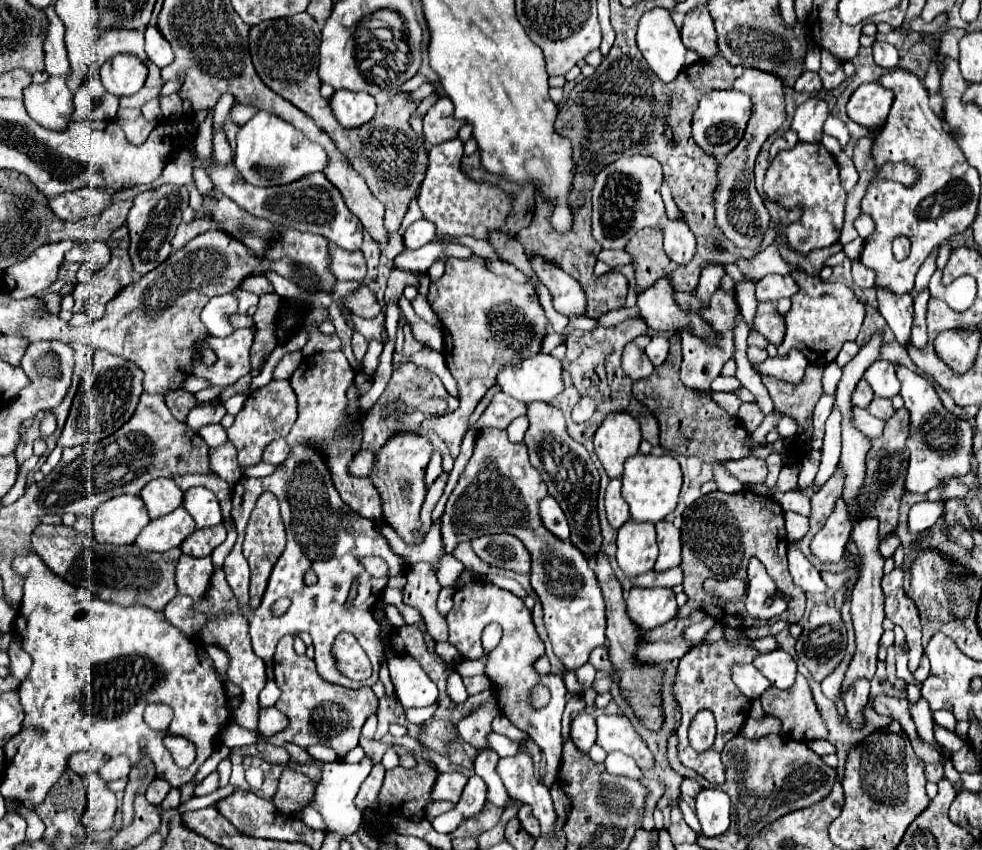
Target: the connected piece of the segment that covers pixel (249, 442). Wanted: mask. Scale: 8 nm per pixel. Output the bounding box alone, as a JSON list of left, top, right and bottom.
[226,381,296,471]

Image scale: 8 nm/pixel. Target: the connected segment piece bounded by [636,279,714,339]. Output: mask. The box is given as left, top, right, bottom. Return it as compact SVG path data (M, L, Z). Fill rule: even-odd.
M660 279L656 285L642 291L638 295L636 307L642 321L658 333L668 333L668 331L680 333L684 325L690 325L692 331L698 333L700 337L706 339L714 337L710 325L700 321L698 313L686 313L674 303L672 285L666 279Z

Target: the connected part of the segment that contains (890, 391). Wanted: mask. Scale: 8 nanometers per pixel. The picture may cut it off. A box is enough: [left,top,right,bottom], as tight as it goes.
[864,361,900,399]

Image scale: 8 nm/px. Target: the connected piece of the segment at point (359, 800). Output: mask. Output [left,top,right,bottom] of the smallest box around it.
[356,763,386,809]

